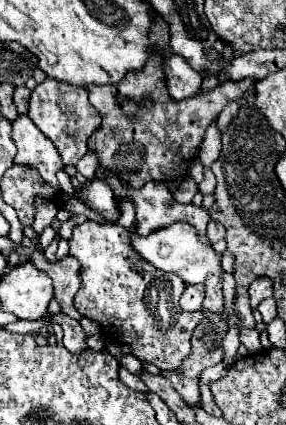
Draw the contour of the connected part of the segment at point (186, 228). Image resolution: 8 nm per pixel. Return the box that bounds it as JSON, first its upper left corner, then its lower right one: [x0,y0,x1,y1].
[129,222,221,284]

